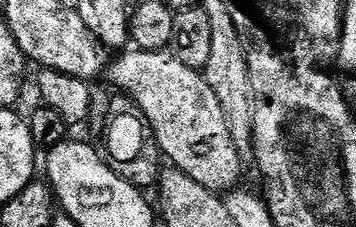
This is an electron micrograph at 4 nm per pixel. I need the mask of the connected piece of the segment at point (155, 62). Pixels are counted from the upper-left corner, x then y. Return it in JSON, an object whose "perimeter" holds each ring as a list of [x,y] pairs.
{"perimeter":[[[127,50],[116,56],[119,57],[111,68],[111,80],[119,87],[116,89],[130,96],[145,114],[160,153],[210,192],[226,194],[232,191],[243,176],[245,161],[237,154],[233,138],[229,138],[221,102],[217,102],[217,94],[213,94],[202,71],[185,66],[185,62],[167,50]]]}

